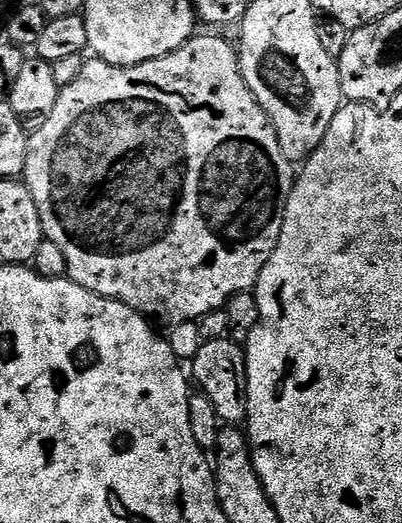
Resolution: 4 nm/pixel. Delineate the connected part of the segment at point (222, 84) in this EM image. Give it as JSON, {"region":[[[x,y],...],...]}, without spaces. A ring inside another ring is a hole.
{"region":[[[205,34],[202,38],[200,36],[190,38],[188,42],[185,42],[179,49],[167,56],[159,56],[155,60],[147,60],[143,64],[135,64],[134,66],[112,66],[103,61],[102,58],[96,56],[85,60],[82,64],[82,70],[76,76],[75,80],[72,80],[71,84],[61,87],[59,100],[55,100],[55,108],[51,108],[51,112],[45,117],[43,124],[36,127],[29,134],[27,164],[25,165],[23,181],[26,188],[31,192],[31,200],[35,200],[35,208],[39,208],[39,220],[43,224],[43,232],[46,239],[59,244],[59,249],[62,250],[63,256],[67,256],[67,274],[68,277],[73,279],[75,284],[79,284],[83,288],[95,292],[101,298],[110,298],[116,302],[127,304],[132,310],[137,310],[141,314],[144,314],[146,318],[152,320],[154,323],[166,322],[166,327],[172,328],[184,322],[197,322],[200,318],[207,316],[211,312],[226,309],[229,301],[236,294],[252,291],[256,287],[259,276],[267,264],[267,260],[271,260],[271,252],[275,252],[275,248],[277,247],[279,232],[283,228],[285,205],[293,191],[295,166],[294,163],[289,161],[287,156],[283,156],[283,148],[279,148],[279,136],[275,132],[275,128],[271,124],[267,112],[263,112],[259,100],[255,100],[251,88],[247,88],[247,84],[243,80],[243,76],[241,75],[241,59],[238,51],[235,49],[234,43],[232,46],[231,43],[224,42],[221,38],[212,38],[211,35]]]}

